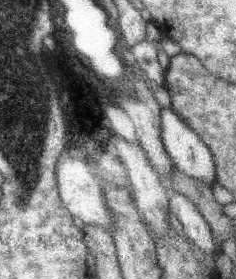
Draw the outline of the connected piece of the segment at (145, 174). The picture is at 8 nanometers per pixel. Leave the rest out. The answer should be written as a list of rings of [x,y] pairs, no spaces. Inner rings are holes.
[[[113,133],[111,139],[112,142],[114,142],[114,146],[117,148],[117,157],[127,170],[129,188],[136,208],[141,212],[142,218],[146,219],[153,228],[155,232],[154,237],[161,237],[170,226],[170,219],[167,213],[170,202],[169,190],[165,187],[156,167],[150,164],[146,153],[142,150],[137,140],[126,140],[126,138],[119,137]]]

